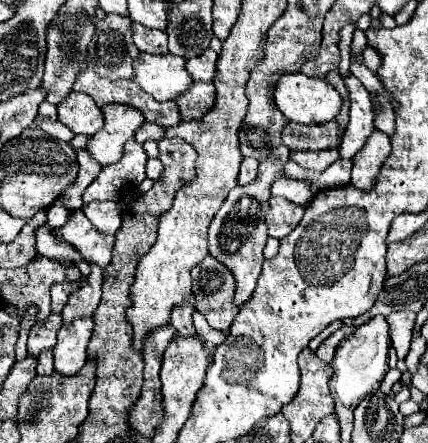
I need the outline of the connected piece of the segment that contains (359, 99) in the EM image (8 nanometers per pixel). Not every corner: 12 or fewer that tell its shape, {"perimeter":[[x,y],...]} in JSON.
{"perimeter":[[353,74],[343,82],[351,118],[341,158],[353,158],[375,130],[369,92]]}

